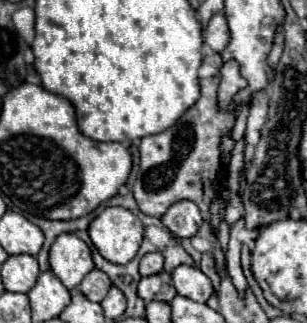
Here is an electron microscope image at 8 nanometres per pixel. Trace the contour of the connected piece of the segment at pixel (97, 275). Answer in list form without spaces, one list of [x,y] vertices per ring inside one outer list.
[[[94,268],[90,274],[84,276],[84,280],[82,280],[82,284],[80,284],[80,290],[82,290],[82,294],[84,294],[88,300],[92,300],[92,302],[102,302],[104,296],[108,294],[110,286],[112,286],[112,284],[110,284],[110,278],[108,278],[102,270]]]

